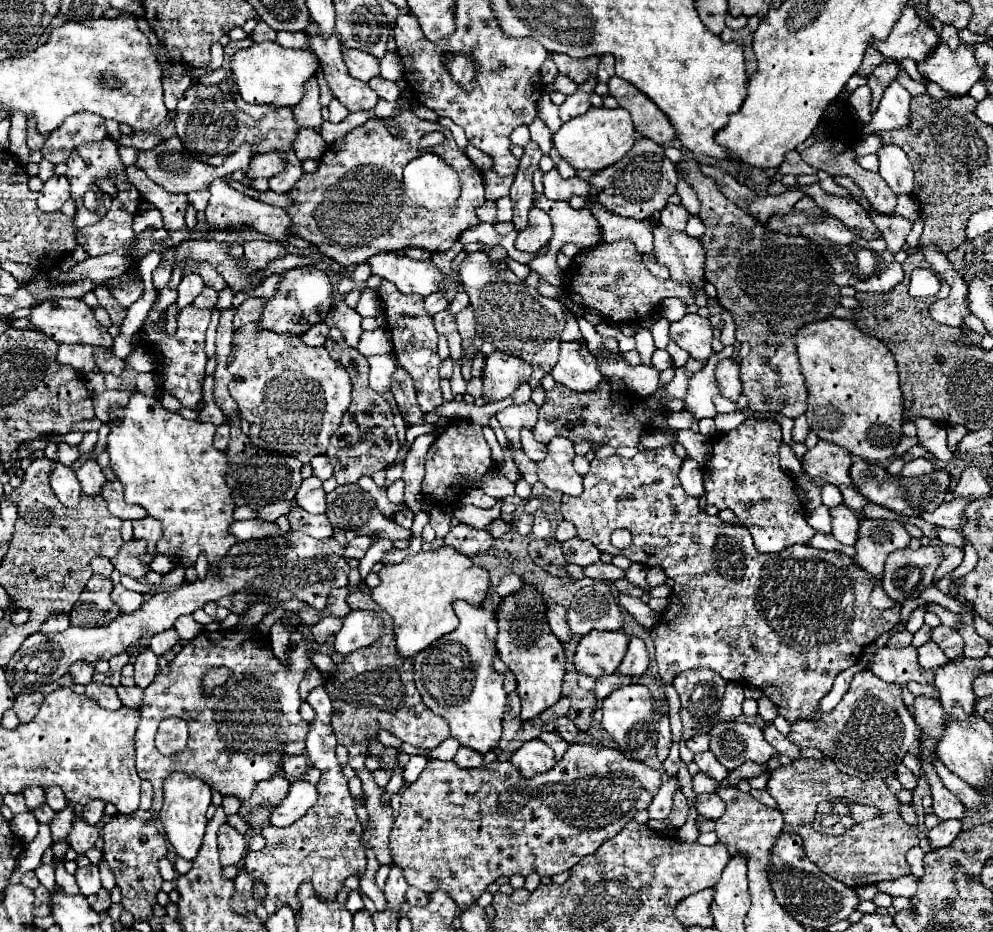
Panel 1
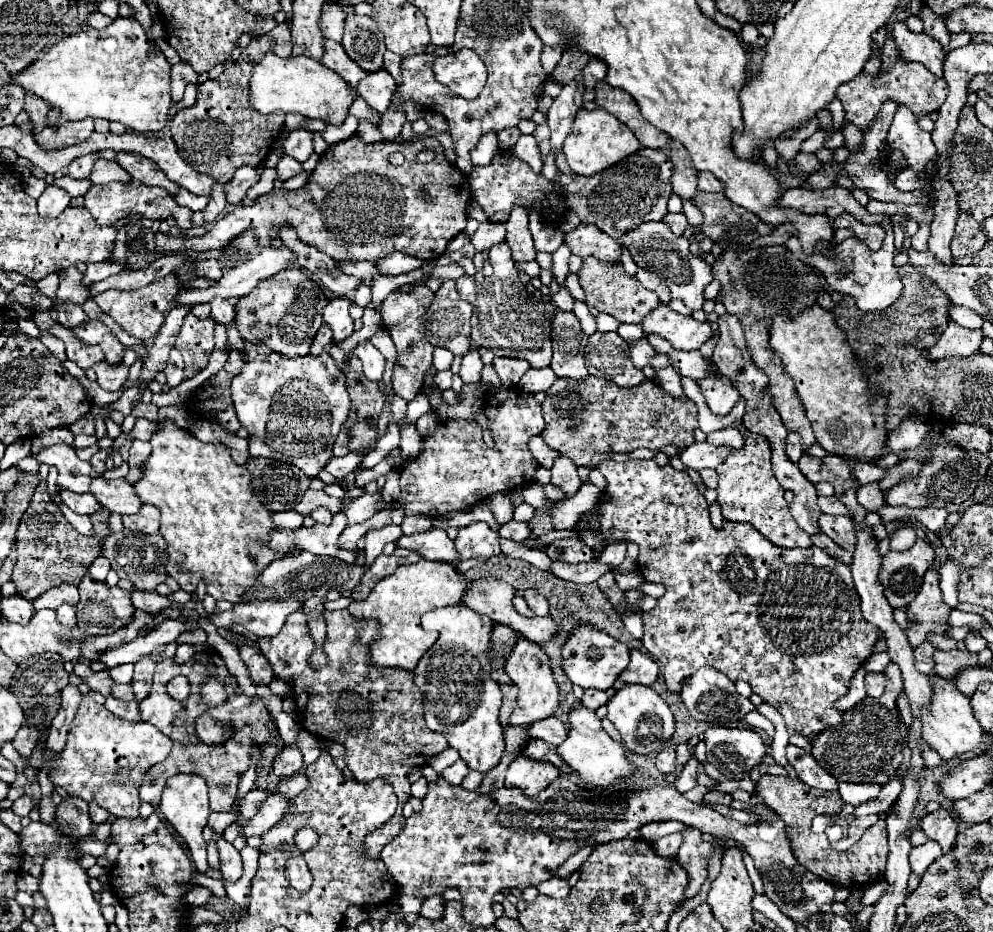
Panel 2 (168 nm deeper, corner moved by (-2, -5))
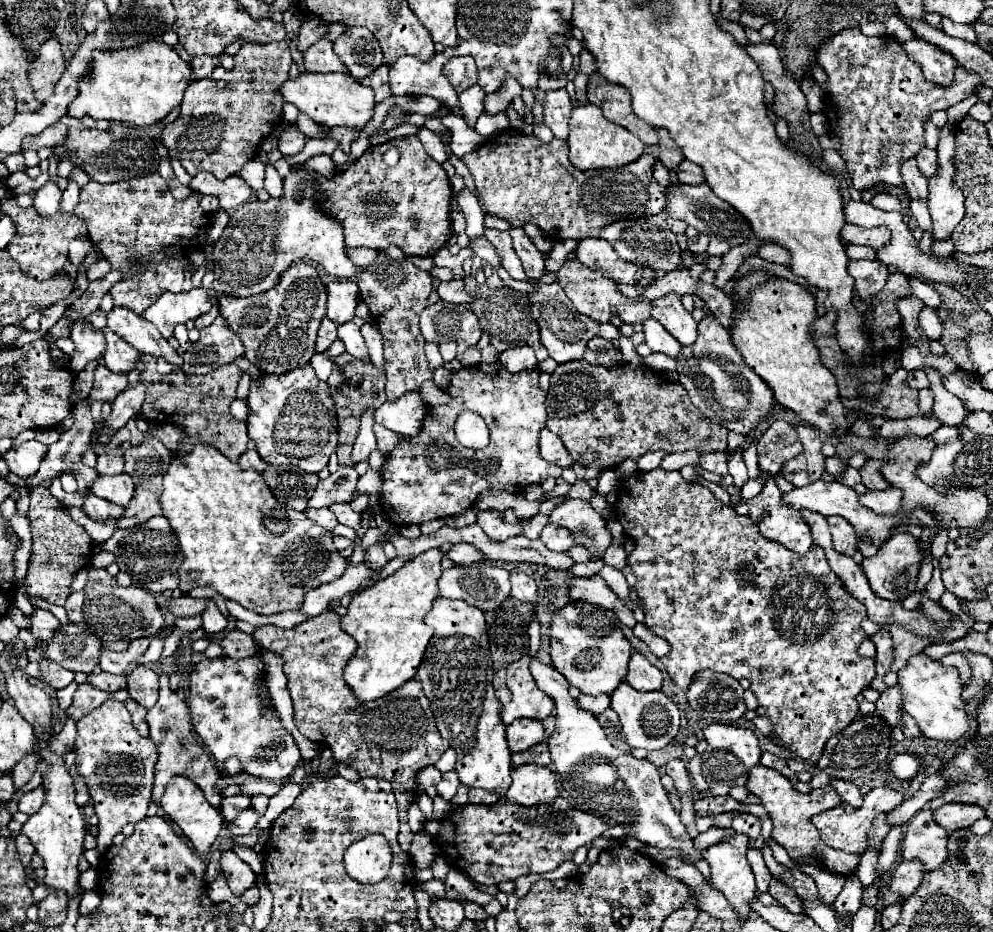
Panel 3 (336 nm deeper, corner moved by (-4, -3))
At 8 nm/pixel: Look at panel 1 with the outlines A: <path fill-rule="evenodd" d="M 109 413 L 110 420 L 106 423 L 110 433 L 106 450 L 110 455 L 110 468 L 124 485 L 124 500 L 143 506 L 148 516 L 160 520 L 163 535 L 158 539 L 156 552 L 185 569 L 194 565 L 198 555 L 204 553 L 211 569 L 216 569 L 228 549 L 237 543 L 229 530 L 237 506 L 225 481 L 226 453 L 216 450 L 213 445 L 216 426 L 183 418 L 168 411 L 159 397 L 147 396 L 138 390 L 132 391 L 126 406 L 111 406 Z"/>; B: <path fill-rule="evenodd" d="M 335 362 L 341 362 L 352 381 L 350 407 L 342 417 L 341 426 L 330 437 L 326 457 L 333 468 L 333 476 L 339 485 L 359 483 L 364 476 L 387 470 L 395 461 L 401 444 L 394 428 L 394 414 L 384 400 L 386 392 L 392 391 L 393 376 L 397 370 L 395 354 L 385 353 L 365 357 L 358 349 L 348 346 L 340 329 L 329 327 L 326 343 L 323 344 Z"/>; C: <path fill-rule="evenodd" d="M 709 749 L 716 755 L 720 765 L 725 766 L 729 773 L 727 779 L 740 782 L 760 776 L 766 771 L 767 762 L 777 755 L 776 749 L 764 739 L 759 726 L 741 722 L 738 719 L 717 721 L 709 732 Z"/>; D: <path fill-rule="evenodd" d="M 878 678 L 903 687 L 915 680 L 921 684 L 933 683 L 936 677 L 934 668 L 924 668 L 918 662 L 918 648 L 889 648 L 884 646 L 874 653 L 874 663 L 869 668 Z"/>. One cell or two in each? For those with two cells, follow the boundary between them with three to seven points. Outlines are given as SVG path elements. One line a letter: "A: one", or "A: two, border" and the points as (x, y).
A: one
B: two, border (367, 357), (368, 384), (382, 397)
C: two, border (765, 765), (747, 760), (728, 772)
D: one

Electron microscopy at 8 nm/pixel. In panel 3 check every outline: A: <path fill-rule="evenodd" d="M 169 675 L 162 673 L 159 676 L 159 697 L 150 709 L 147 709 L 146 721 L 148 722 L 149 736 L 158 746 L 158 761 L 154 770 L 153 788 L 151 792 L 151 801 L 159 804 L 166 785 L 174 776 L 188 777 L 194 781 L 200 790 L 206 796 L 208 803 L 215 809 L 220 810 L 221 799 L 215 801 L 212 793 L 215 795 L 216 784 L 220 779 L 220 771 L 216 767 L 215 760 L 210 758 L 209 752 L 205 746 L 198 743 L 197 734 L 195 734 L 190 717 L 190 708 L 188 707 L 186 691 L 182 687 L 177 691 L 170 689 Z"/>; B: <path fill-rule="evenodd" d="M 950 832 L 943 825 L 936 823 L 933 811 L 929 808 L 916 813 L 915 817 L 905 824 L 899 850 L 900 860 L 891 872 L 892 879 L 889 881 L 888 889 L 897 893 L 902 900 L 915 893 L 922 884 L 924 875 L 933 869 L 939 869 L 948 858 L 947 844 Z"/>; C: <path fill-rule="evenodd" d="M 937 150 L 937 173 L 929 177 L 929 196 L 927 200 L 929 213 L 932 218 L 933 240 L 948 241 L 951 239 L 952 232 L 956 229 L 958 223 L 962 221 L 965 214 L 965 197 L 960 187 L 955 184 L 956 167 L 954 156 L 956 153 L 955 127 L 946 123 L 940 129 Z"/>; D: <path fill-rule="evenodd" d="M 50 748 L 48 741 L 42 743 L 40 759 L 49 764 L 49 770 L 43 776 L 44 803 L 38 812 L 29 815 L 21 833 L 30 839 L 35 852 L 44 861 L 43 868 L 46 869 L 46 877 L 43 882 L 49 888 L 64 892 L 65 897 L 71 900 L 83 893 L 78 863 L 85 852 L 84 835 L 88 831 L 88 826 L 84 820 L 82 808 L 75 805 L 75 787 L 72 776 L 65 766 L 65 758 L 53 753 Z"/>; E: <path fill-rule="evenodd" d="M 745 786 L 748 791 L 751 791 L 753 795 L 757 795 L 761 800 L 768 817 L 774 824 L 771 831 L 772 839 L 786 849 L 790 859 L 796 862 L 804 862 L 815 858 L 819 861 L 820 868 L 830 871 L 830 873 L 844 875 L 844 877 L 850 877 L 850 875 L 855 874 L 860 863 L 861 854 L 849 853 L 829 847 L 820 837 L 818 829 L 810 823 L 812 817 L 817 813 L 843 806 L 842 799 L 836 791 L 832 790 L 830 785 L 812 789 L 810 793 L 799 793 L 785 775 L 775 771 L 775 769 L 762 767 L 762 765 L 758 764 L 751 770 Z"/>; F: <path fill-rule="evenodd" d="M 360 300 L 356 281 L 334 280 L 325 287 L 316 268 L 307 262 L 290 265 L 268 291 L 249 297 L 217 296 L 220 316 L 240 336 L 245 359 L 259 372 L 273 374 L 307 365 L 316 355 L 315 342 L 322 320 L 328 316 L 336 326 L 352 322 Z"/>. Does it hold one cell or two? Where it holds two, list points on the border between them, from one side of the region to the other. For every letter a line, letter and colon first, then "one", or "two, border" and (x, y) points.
A: one
B: two, border (900, 859), (917, 858), (922, 863), (926, 872)
C: one
D: one
E: one
F: two, border (326, 287), (326, 302), (326, 316)

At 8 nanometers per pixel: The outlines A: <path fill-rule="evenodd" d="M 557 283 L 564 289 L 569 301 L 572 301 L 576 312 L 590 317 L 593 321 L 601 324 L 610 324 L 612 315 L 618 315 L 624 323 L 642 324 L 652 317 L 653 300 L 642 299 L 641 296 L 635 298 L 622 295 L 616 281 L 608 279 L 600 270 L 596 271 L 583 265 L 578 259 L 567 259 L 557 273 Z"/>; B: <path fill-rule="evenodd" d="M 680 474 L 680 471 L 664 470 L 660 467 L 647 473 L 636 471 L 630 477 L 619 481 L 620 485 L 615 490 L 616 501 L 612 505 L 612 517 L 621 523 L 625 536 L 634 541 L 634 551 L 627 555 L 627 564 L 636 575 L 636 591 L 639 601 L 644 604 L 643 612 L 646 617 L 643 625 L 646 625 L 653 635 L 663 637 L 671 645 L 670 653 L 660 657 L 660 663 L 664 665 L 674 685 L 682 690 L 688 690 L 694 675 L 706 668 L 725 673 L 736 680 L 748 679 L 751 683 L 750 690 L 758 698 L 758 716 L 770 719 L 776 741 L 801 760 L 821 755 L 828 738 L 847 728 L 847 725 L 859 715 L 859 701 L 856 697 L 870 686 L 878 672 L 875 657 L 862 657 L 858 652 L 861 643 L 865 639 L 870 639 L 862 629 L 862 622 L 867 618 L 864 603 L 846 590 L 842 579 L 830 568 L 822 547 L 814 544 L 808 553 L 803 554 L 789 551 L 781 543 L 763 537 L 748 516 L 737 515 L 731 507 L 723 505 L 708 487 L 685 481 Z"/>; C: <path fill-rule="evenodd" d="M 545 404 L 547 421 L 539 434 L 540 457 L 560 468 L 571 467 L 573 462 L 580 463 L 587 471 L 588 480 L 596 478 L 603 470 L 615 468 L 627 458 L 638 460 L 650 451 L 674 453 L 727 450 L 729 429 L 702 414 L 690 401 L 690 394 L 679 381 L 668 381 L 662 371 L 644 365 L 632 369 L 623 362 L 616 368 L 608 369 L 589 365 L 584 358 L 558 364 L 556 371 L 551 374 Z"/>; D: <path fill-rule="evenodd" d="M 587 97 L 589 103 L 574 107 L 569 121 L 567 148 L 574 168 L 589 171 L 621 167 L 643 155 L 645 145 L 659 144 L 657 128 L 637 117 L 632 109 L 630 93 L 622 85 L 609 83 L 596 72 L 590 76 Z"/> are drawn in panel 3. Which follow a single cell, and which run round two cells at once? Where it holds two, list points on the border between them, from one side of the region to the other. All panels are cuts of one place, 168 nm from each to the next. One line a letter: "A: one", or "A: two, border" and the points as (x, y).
A: one
B: one
C: two, border (545, 428), (548, 428), (560, 439), (573, 461)
D: two, border (589, 102), (595, 104), (608, 119), (627, 128), (645, 144)

